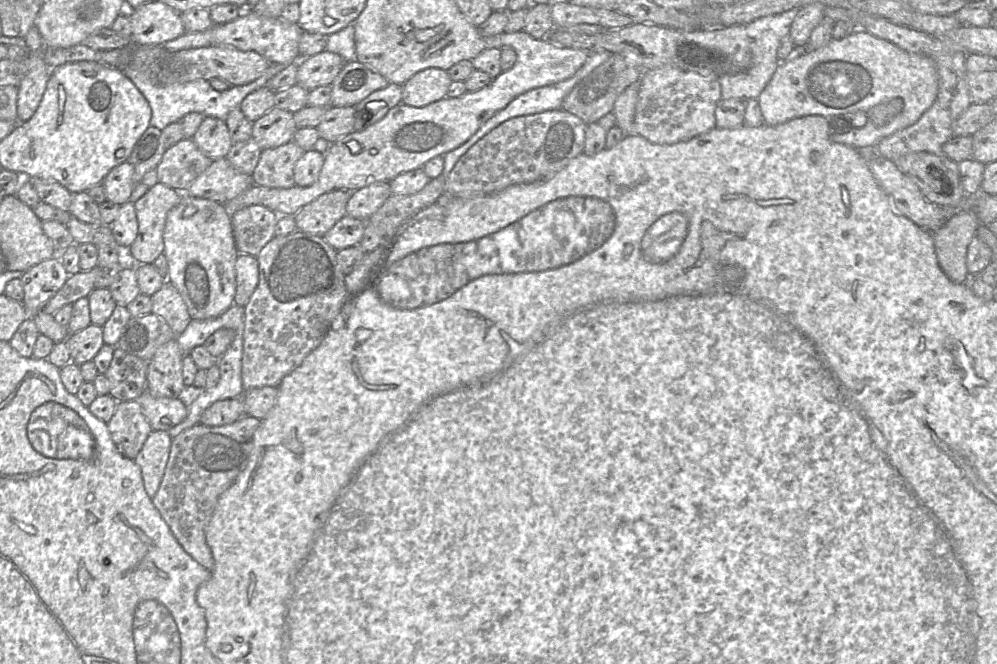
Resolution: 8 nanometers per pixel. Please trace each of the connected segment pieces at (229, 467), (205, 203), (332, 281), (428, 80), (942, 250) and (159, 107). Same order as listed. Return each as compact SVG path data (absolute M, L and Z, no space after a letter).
M244 416L231 424L222 426L206 426L198 423L172 439L164 476L152 502L183 549L209 571L213 569L214 560L206 541L206 527L221 494L245 469L253 447L253 435L260 423L260 419L252 416Z
M183 193L180 203L167 214L163 239L163 253L168 263L166 280L176 287L192 319L217 317L234 304L236 294L235 264L240 253L233 235L231 212L223 204Z
M296 229L294 232L291 234L285 235L285 236L274 236L260 251L259 255L257 256L258 258L258 264L259 264L259 281L256 289L254 290L253 294L251 295L248 303L245 305L245 329L244 329L244 345L243 345L243 356L242 356L242 381L243 381L243 388L244 391L253 389L253 388L259 388L259 387L264 387L264 386L272 386L272 387L277 387L283 380L283 378L291 373L294 369L296 369L305 359L305 357L316 347L319 346L319 344L322 342L326 334L328 333L332 322L335 320L343 306L346 304L346 302L350 299L351 296L355 295L352 294L350 295L346 285L345 285L345 274L341 271L339 268L339 265L337 264L337 259L336 259L337 251L330 246L326 240L324 239L324 236L316 235L316 234L311 234L307 232L300 231Z
M426 68L415 73L403 85L402 103L423 107L447 97L452 80L446 70Z
M961 211L933 232L933 241L940 268L954 283L969 280L966 266L967 248L980 226L973 211Z
M131 61L122 71L134 83L143 94L151 107L150 126L159 130L164 129L171 123L177 122L183 116L191 112L198 112L205 117L216 117L226 120L228 114L235 108L239 108L243 99L251 92L266 86L267 82L286 66L272 64L270 68L258 79L245 85L230 86L224 91L215 90L205 79L197 79L185 83L174 83L170 85L153 84L146 75L140 71Z

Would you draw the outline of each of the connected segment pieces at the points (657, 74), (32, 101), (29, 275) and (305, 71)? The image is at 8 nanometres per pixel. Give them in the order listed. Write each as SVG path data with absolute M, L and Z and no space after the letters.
M673 66L646 70L640 77L633 133L657 144L689 140L716 127L715 108L720 99L717 75L704 76Z
M33 25L24 40L28 49L29 71L18 85L18 122L25 122L34 115L51 76L51 68L43 58L44 41L37 27Z
M59 255L27 270L20 279L24 290L22 304L29 314L41 311L41 307L61 289L69 276Z
M326 50L307 57L298 63L297 85L307 90L331 85L345 63L340 55Z

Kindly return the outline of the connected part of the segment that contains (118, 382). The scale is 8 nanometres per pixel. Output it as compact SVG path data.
M114 347L111 363L105 372L109 395L117 402L137 400L147 390L148 367L149 361Z

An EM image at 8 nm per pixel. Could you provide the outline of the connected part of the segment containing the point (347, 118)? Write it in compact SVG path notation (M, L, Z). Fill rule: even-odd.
M329 106L323 120L316 127L320 138L333 143L354 131L354 115L353 106Z

